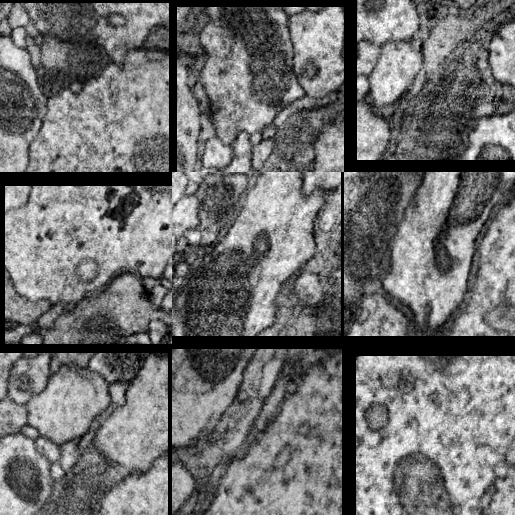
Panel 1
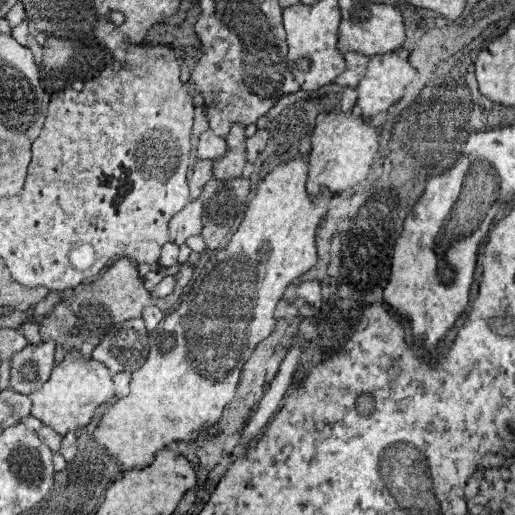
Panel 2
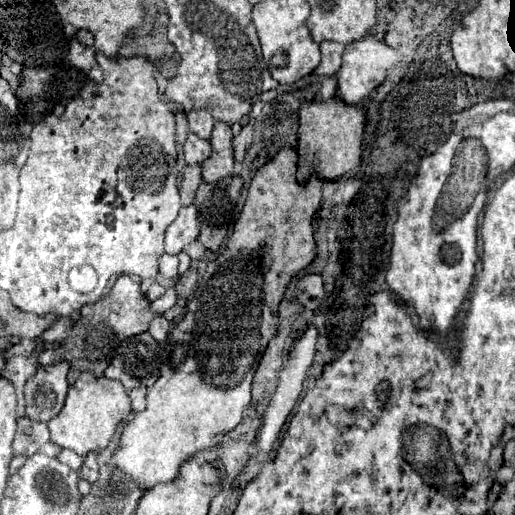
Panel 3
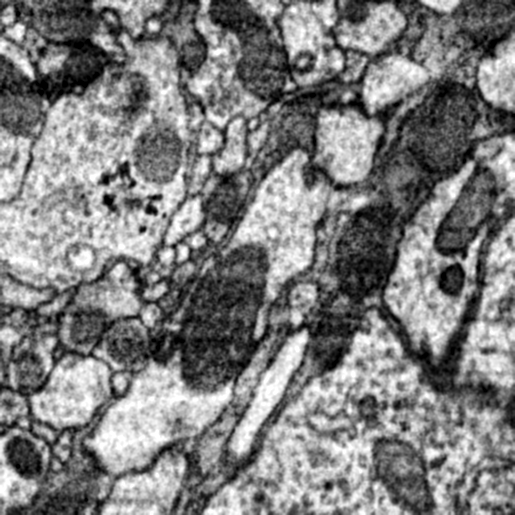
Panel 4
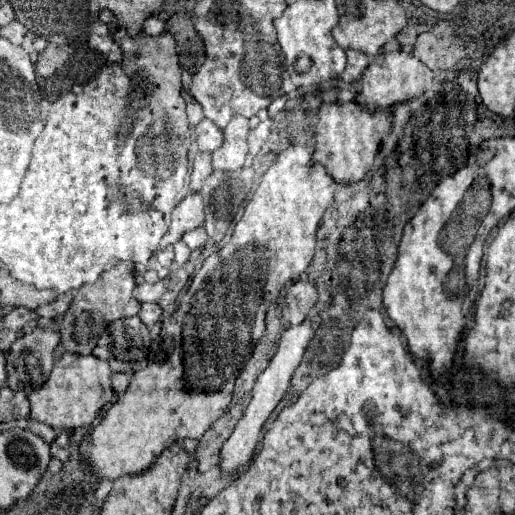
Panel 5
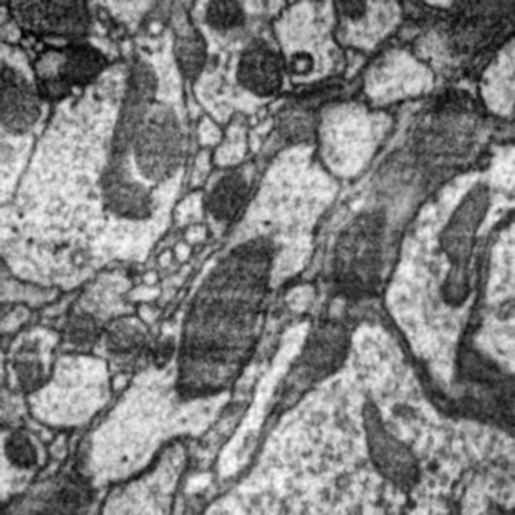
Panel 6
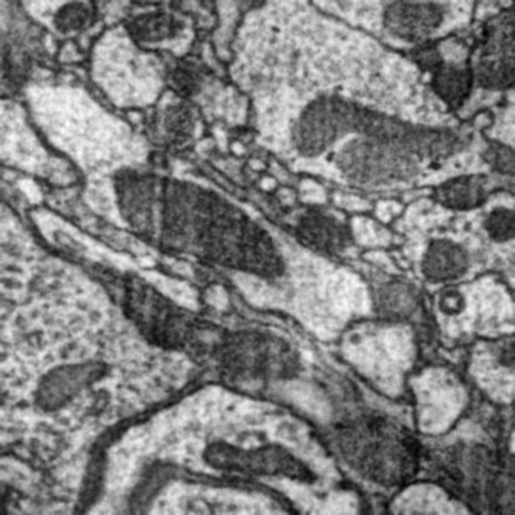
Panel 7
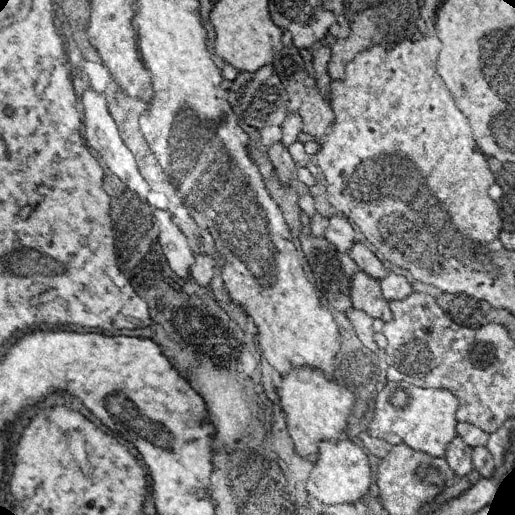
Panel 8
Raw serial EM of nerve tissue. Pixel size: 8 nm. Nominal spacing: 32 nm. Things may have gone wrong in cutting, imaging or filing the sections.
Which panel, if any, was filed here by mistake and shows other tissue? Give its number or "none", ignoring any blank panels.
none

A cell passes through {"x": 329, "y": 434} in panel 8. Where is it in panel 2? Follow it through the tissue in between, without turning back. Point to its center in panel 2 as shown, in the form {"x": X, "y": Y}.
{"x": 344, "y": 144}

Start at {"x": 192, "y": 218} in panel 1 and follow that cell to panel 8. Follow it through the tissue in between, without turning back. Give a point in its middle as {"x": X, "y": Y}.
{"x": 338, "y": 232}

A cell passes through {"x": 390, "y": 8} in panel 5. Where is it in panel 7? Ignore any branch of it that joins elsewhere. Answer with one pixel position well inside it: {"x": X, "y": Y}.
{"x": 496, "y": 369}

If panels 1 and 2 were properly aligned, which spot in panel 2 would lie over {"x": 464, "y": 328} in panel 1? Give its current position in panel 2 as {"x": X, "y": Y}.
{"x": 465, "y": 335}

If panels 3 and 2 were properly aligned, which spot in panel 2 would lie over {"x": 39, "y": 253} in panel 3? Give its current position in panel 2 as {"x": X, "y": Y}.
{"x": 41, "y": 226}

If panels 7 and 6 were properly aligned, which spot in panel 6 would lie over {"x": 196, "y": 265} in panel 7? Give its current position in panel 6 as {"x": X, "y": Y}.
{"x": 266, "y": 319}

